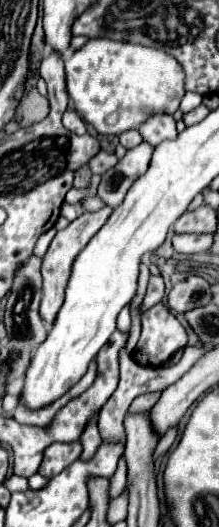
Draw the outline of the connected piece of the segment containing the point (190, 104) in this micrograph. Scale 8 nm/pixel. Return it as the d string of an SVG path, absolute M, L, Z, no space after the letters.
M185 93L185 97L183 97L183 101L181 101L181 111L183 113L189 113L191 109L195 109L197 105L201 105L201 95L197 95L197 93Z

